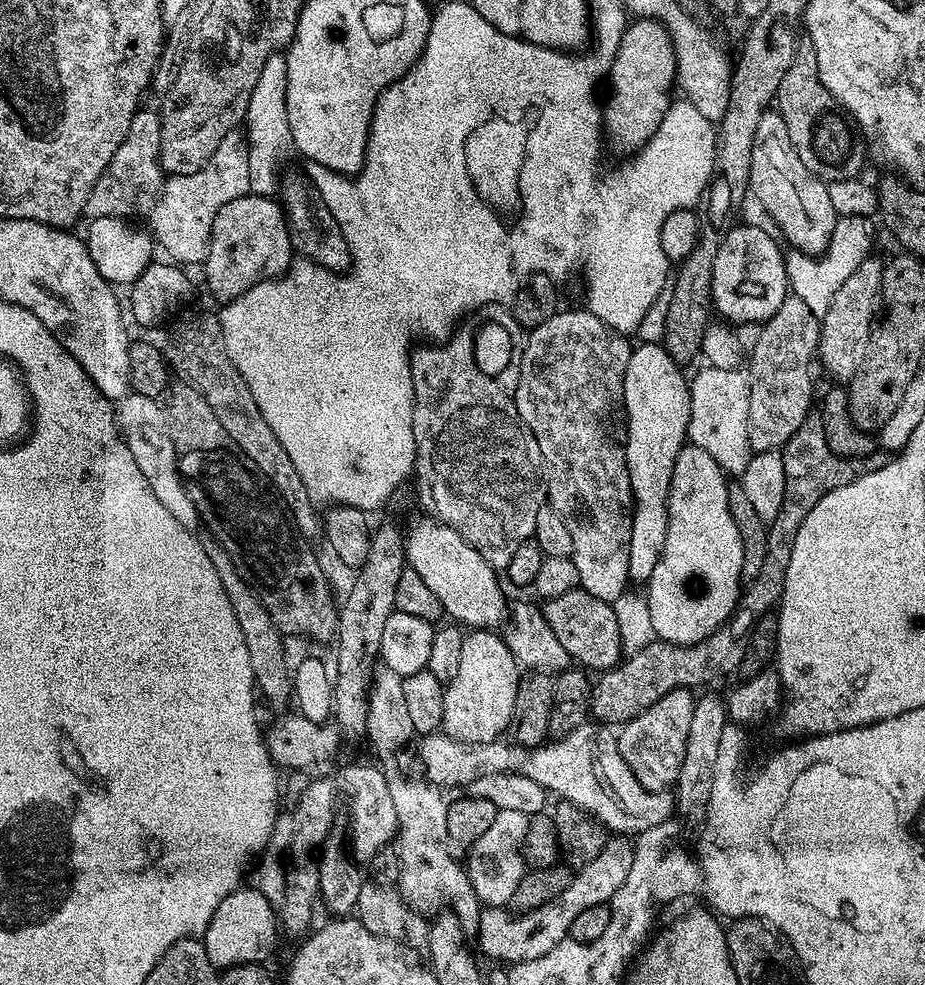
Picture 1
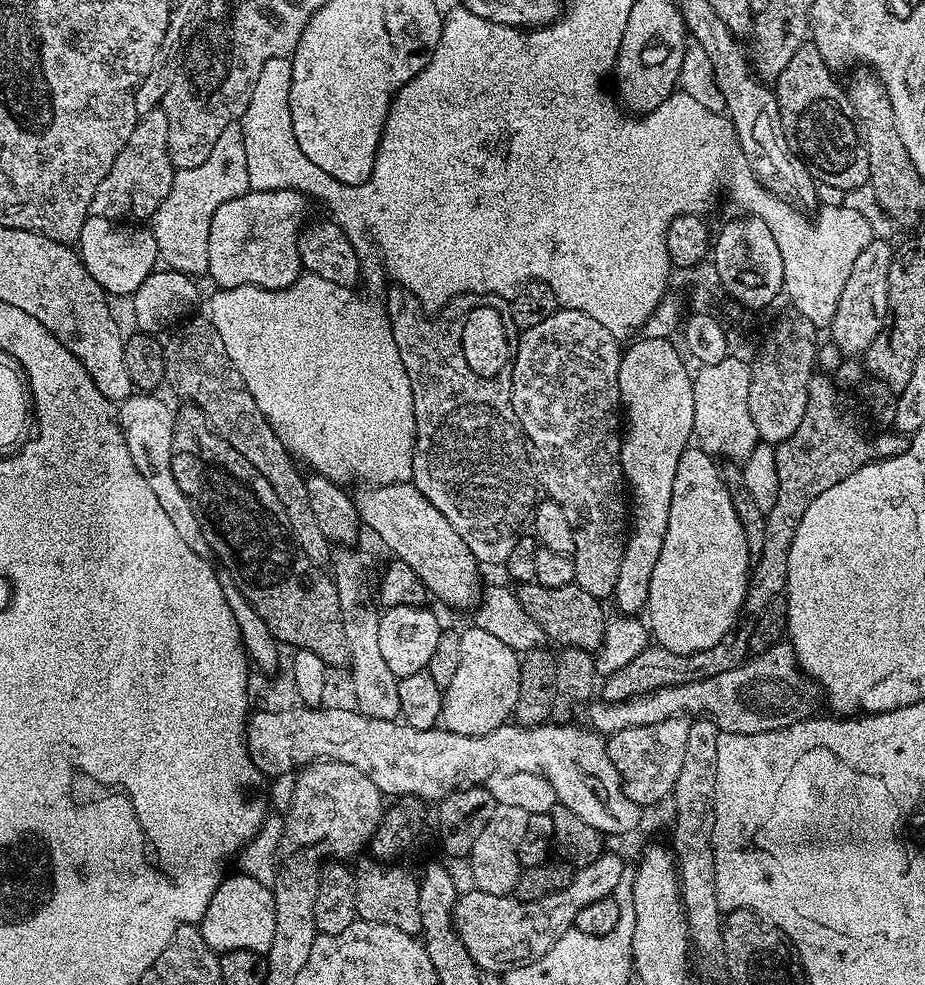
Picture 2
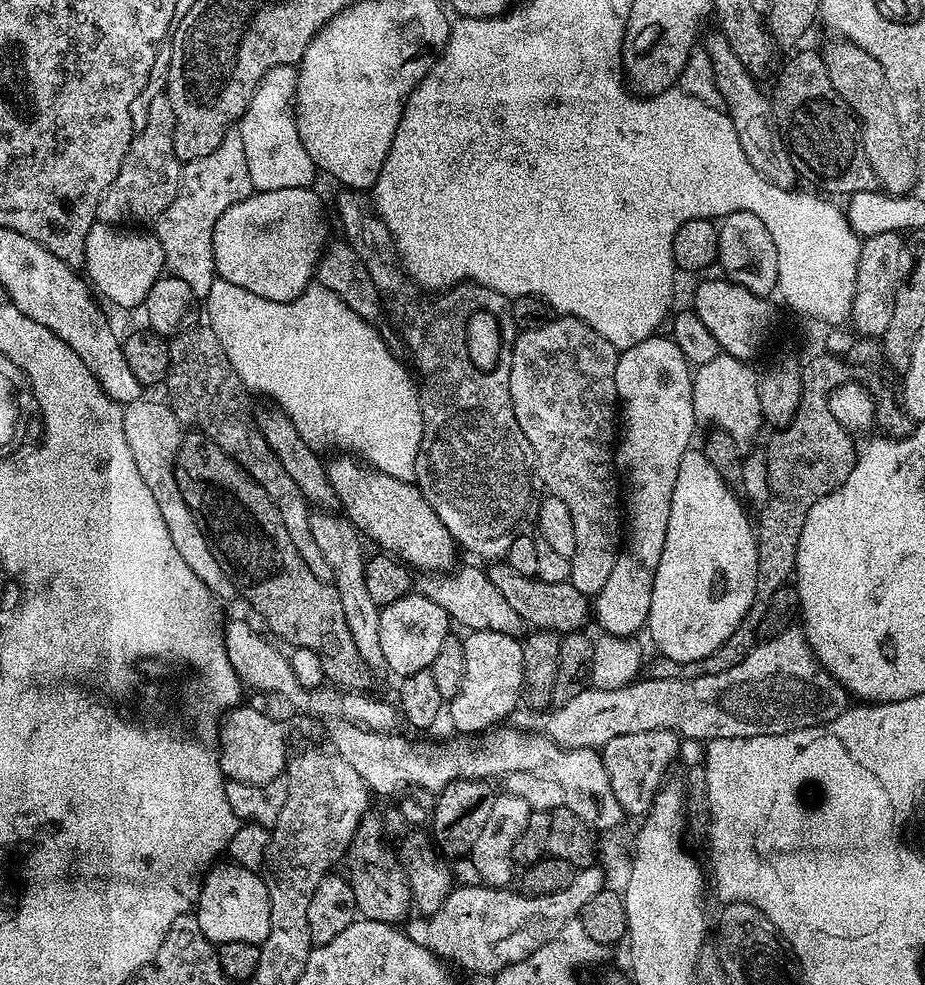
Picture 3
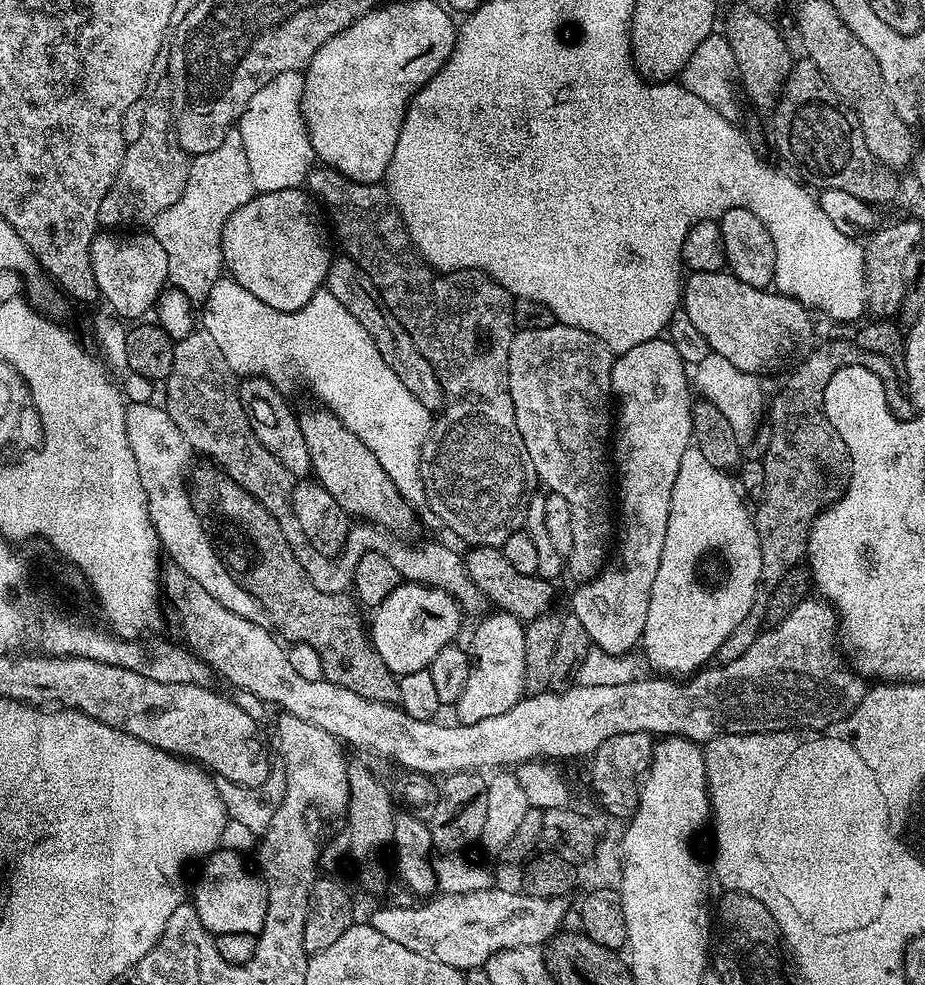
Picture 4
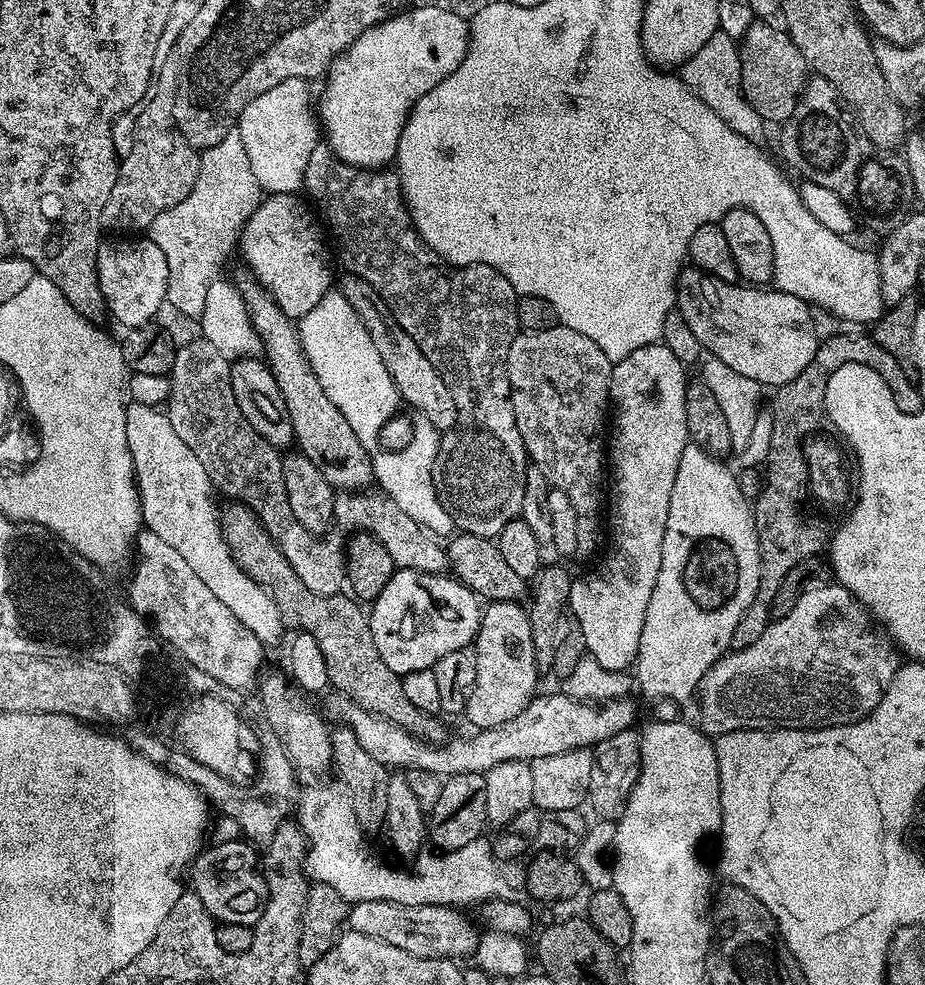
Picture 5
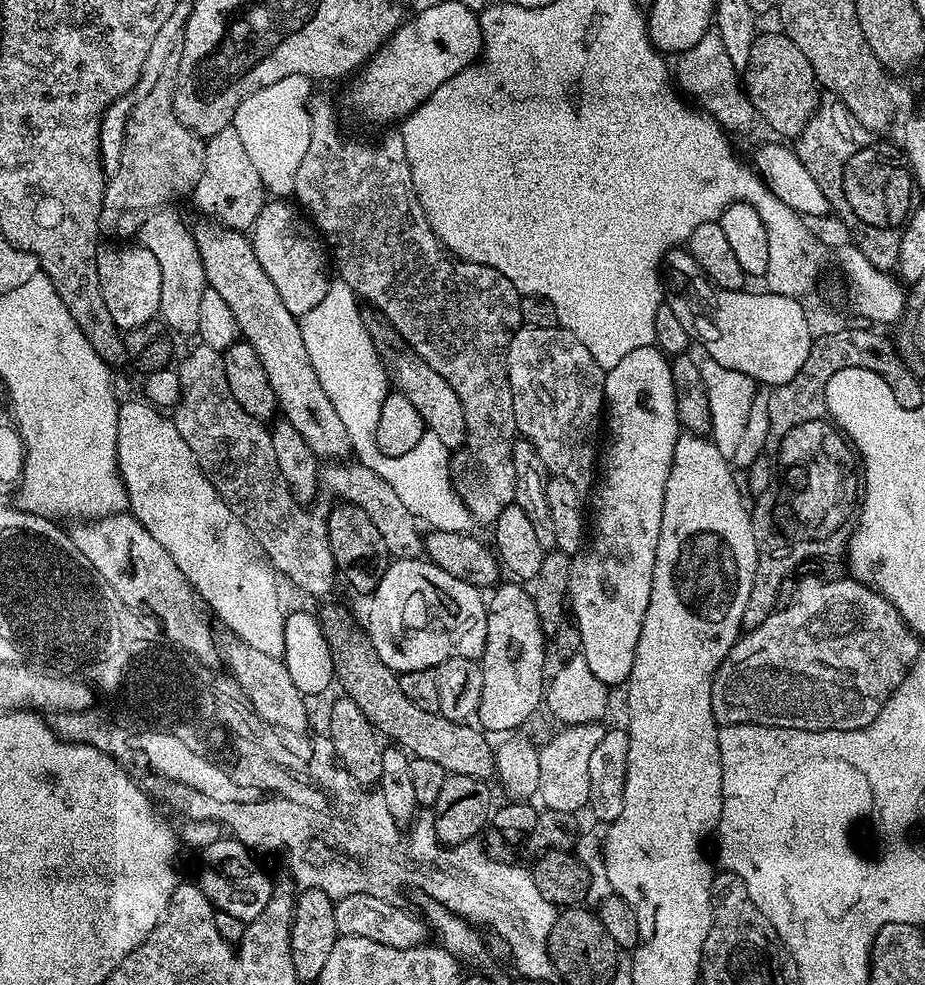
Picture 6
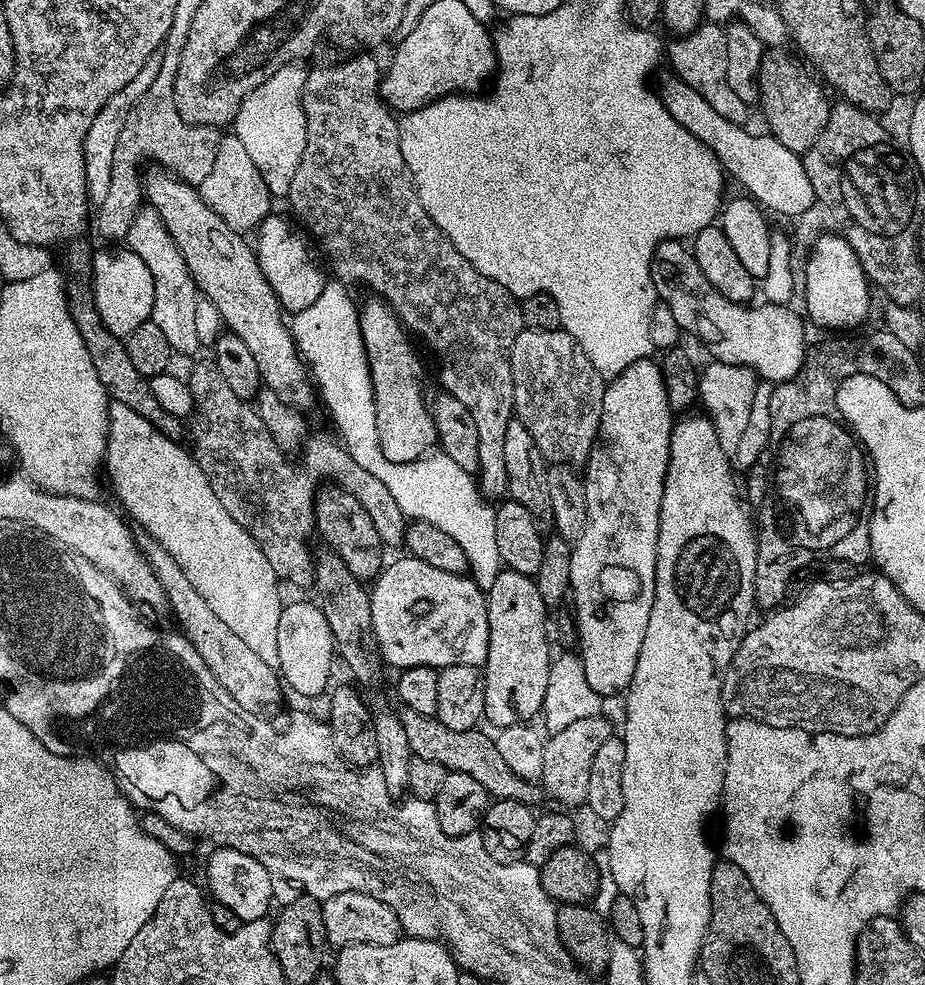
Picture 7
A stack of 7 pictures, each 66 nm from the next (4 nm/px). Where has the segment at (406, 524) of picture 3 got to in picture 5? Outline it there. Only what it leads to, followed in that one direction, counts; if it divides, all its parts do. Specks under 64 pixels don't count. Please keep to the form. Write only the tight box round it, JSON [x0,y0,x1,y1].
[238,278,374,489]

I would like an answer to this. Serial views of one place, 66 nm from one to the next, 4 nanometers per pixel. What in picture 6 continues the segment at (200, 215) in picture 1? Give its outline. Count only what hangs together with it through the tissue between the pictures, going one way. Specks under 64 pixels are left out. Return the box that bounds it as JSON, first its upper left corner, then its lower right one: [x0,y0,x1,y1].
[138,127,266,337]

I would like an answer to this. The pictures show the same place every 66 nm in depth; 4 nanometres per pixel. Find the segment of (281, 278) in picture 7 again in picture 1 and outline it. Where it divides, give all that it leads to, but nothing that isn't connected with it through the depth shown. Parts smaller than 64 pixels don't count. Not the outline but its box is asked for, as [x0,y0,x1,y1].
[202,194,293,302]

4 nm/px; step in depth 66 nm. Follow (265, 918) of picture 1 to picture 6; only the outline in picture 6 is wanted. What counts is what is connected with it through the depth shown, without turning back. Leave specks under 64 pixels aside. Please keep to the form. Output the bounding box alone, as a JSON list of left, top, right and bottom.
[198,838,274,922]

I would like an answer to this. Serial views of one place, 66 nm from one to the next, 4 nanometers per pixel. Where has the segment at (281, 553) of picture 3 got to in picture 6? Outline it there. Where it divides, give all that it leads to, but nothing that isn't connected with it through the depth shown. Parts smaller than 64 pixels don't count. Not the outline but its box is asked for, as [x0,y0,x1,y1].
[318,608,496,780]

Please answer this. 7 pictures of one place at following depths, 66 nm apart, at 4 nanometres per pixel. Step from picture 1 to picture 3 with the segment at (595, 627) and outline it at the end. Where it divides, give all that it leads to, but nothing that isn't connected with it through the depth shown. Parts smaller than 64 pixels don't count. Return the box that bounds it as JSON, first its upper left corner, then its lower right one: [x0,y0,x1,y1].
[487,562,590,634]

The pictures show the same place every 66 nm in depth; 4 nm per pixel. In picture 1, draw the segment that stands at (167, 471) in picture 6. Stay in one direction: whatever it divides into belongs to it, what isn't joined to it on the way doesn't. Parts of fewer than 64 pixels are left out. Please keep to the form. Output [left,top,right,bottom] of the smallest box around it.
[115,391,198,530]

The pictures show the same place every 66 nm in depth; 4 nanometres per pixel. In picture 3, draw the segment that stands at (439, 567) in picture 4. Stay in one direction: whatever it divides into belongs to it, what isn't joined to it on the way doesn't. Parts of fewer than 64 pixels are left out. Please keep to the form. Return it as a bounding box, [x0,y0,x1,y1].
[418,564,522,637]

